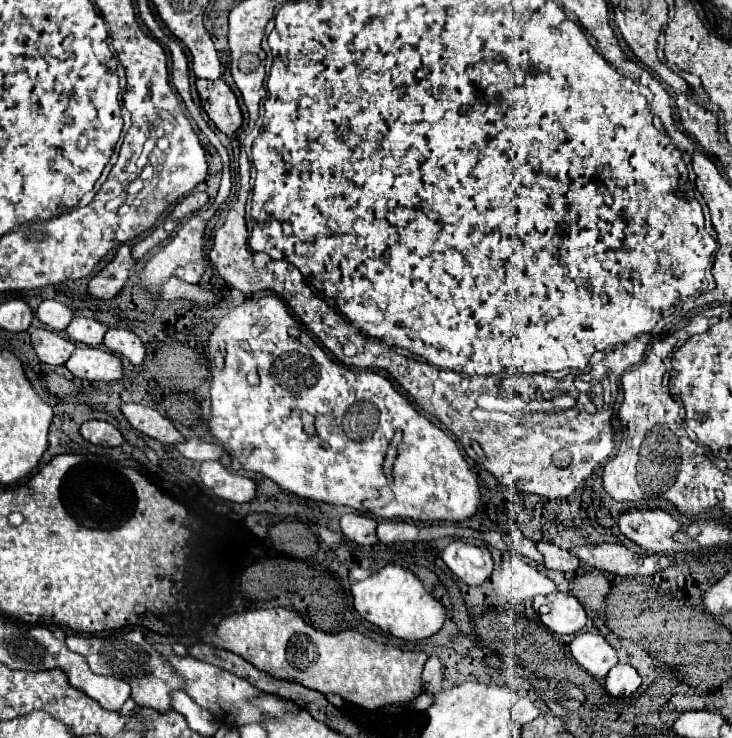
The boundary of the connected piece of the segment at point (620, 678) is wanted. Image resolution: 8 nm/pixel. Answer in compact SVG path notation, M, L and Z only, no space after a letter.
M619 662L613 670L609 670L605 684L607 684L607 692L613 698L629 698L631 694L637 692L641 684L641 676L633 666Z

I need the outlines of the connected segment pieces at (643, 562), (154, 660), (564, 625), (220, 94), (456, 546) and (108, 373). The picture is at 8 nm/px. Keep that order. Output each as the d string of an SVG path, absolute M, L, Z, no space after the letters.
M585 544L571 550L585 564L619 576L649 576L671 564L669 556L639 556L623 544Z
M127 630L127 632L113 632L107 636L79 636L69 634L65 638L65 646L71 652L81 654L91 670L95 674L105 676L117 676L121 680L127 680L131 686L131 698L137 706L149 706L159 712L171 710L171 692L183 690L183 680L175 676L175 672L169 668L167 662L163 662L161 654L143 638L139 630Z
M551 592L547 596L535 596L533 608L541 622L555 634L575 634L585 626L587 614L581 602L573 594Z
M221 78L219 80L197 80L195 86L197 86L201 106L207 112L207 116L225 136L231 136L243 122L233 90Z
M451 542L443 550L443 562L451 568L451 572L461 578L469 586L483 584L493 572L493 560L487 548L469 546L465 542Z
M77 348L67 360L67 370L81 380L115 382L123 378L123 362L117 354L99 348Z

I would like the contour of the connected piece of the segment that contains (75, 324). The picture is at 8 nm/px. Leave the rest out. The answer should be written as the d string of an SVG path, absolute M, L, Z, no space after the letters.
M73 318L65 332L75 342L81 342L87 346L99 346L105 336L105 324L93 318Z

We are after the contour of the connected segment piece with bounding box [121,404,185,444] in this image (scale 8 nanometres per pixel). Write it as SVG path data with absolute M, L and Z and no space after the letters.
M123 404L121 412L125 414L125 418L129 420L129 424L135 430L141 430L143 434L163 442L163 444L177 444L181 440L185 440L179 430L173 426L171 420L167 420L165 416L161 416L157 410L141 406L141 404Z

